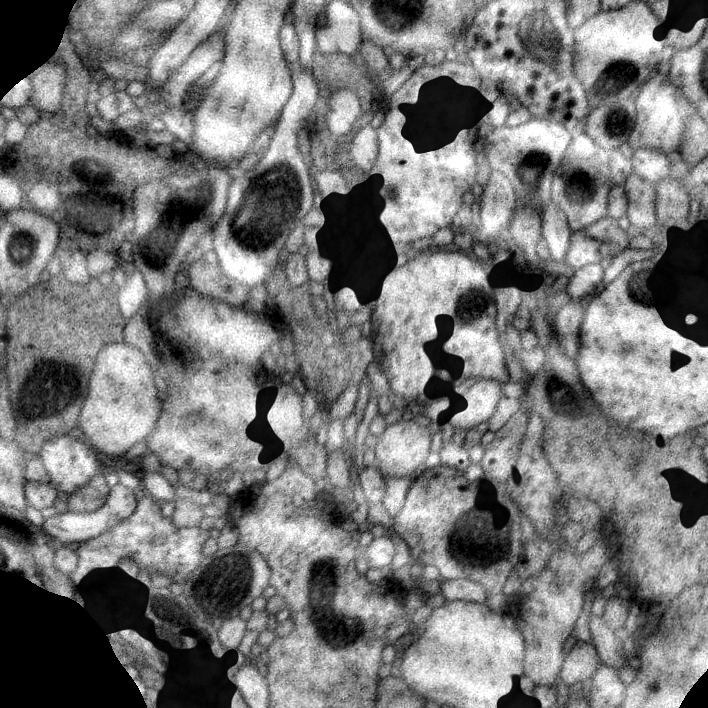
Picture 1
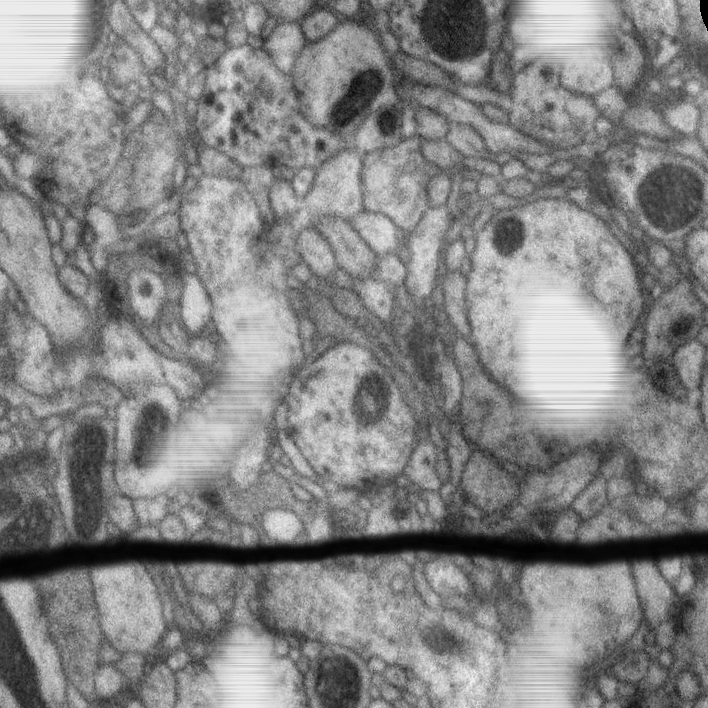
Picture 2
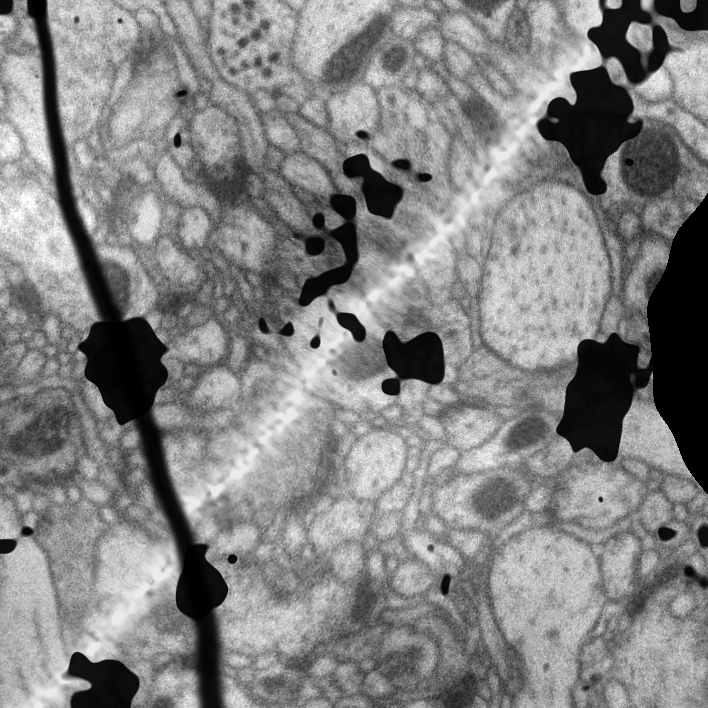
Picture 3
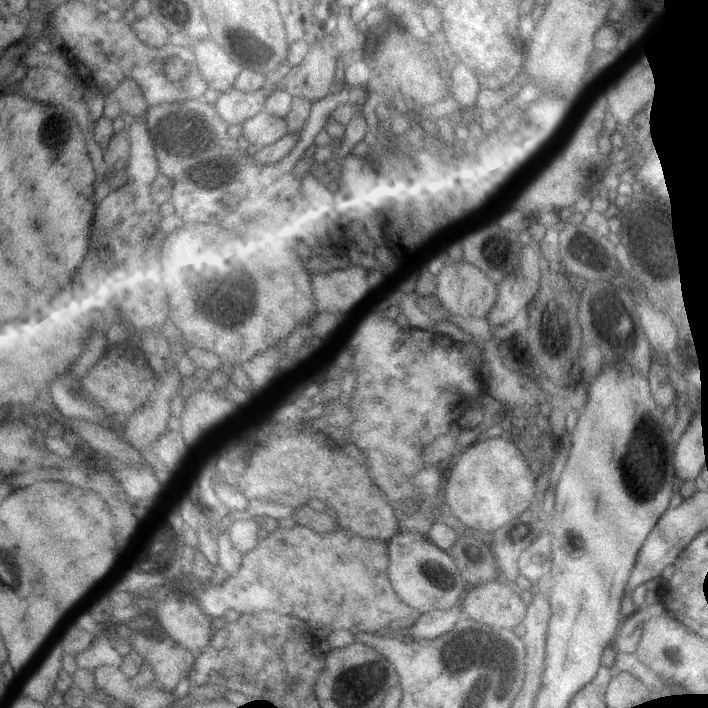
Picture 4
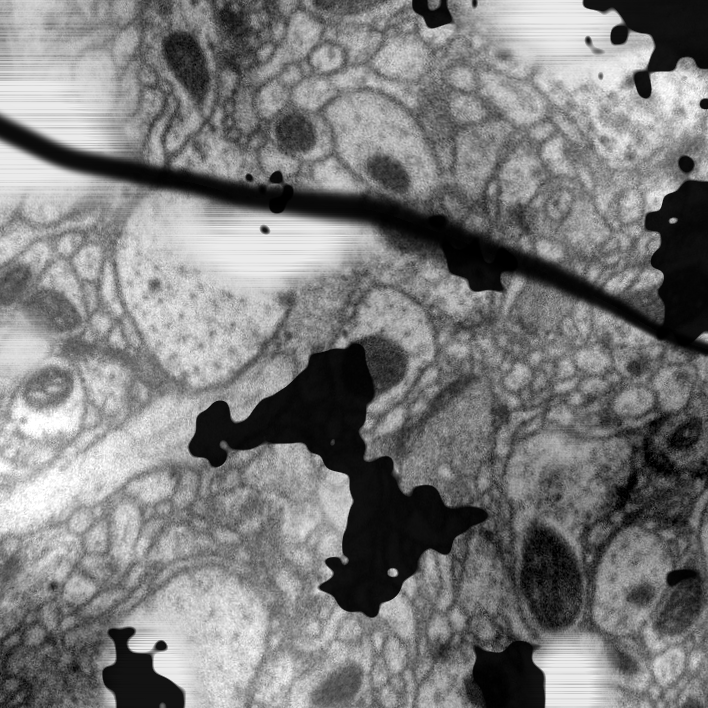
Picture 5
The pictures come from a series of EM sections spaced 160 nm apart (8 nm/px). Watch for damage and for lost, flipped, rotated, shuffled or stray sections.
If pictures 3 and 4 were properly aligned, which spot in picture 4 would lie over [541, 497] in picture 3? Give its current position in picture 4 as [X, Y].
[51, 456]

